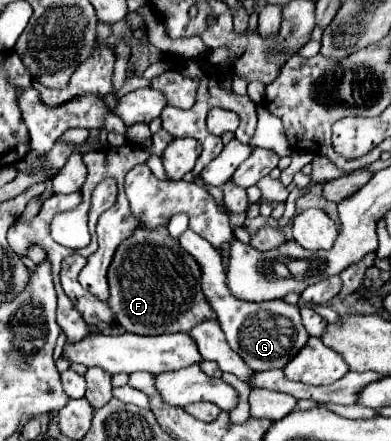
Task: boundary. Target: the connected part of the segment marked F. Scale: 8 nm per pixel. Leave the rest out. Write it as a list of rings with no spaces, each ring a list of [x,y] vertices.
[[[166,227],[152,231],[136,229],[134,235],[116,249],[112,267],[108,267],[108,285],[108,305],[116,315],[116,323],[136,335],[186,333],[202,319],[216,317],[202,295],[196,261],[178,245],[178,239],[168,235]]]

